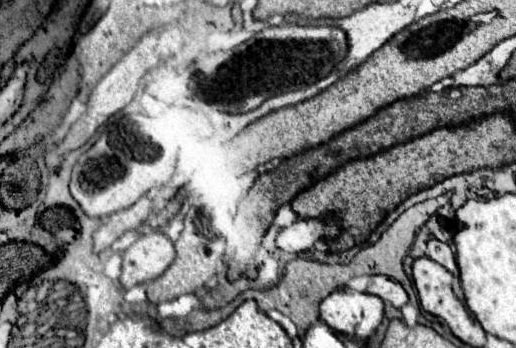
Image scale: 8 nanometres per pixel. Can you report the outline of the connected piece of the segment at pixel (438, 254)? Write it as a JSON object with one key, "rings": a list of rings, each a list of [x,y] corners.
{"rings":[[[430,239],[428,243],[428,249],[426,249],[426,255],[430,259],[434,259],[436,263],[440,263],[442,267],[446,267],[452,275],[458,275],[458,265],[456,265],[456,255],[454,251],[450,249],[450,245],[438,241],[438,239]]]}

